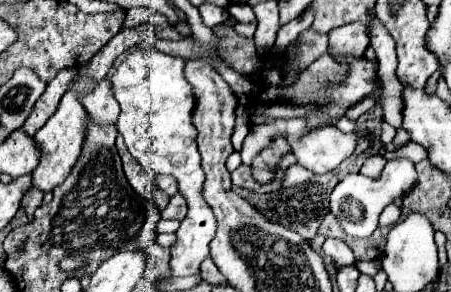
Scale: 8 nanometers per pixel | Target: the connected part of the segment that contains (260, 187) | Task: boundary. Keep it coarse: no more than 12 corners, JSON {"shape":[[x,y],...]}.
{"shape":[[250,166],[232,172],[232,184],[254,192],[274,190],[270,184],[256,184]]}

